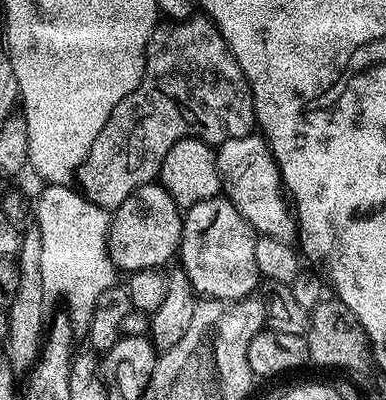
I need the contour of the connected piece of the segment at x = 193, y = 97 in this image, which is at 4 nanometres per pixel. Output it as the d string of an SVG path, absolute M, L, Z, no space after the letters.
M190 16L184 22L165 20L154 26L152 32L149 33L149 39L145 45L145 71L141 77L141 83L123 100L119 100L119 104L115 104L103 132L99 132L95 144L91 146L91 152L85 157L85 163L77 167L75 171L75 179L77 178L78 182L76 185L79 187L80 193L84 194L86 200L112 212L116 210L119 204L123 204L123 200L127 196L131 196L131 192L135 192L140 186L150 185L160 175L163 156L167 156L167 152L180 138L197 138L200 142L206 142L207 145L216 148L227 140L235 140L254 133L256 126L257 117L253 111L253 93L249 91L249 81L243 76L243 72L217 27L204 16Z

